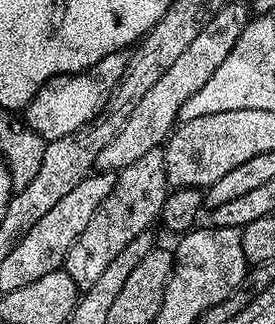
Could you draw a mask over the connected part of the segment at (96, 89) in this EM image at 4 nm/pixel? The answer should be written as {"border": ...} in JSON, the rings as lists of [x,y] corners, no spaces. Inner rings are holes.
{"border":[[[128,51],[107,54],[95,66],[82,72],[72,72],[70,76],[57,76],[46,82],[31,98],[31,102],[23,109],[23,120],[32,132],[37,132],[45,141],[58,140],[91,122],[104,110],[113,96],[113,91],[125,77],[129,69]]]}

